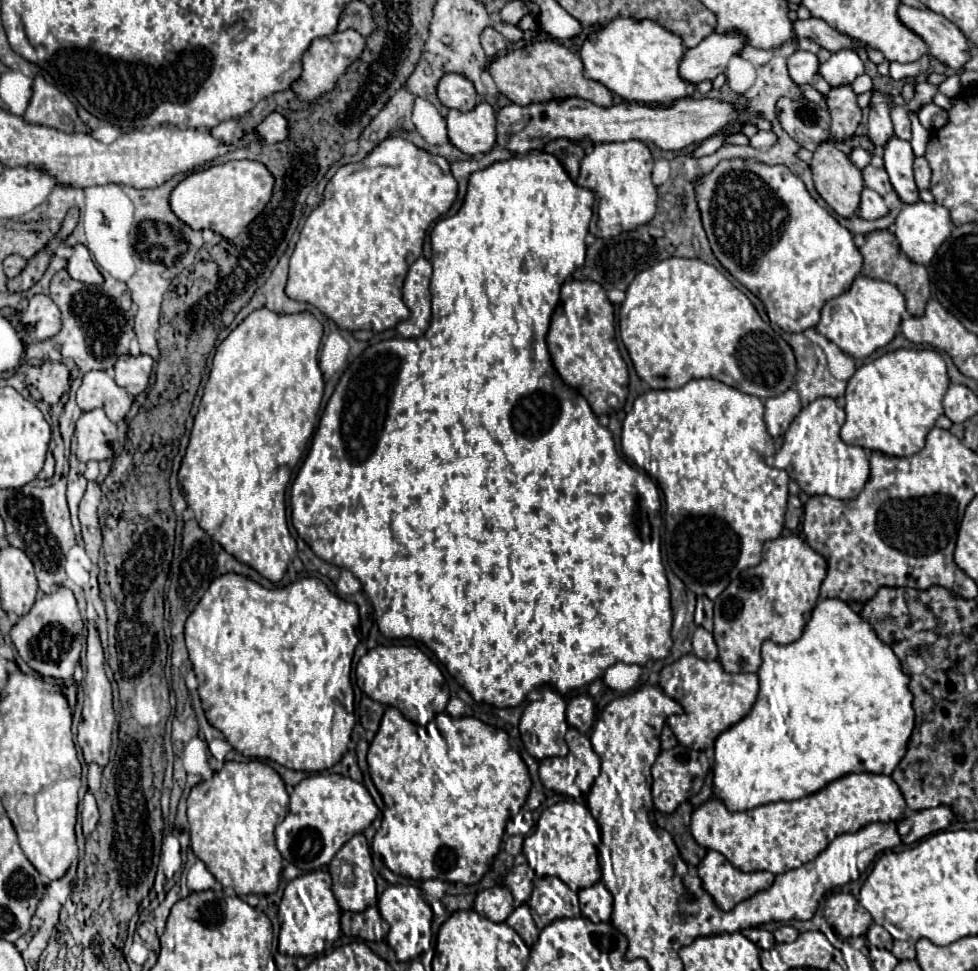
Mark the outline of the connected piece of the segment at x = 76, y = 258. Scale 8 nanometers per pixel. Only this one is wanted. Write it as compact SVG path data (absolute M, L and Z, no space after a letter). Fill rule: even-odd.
M77 244L73 248L73 256L67 262L67 272L73 280L85 282L85 284L101 284L103 276L101 272L95 268L89 250L83 244Z

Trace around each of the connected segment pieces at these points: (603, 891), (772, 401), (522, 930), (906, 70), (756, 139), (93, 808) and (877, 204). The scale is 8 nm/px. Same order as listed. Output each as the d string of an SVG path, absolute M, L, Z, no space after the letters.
M597 882L579 892L581 912L593 922L609 922L613 910L613 896L603 882Z
M789 388L787 392L767 398L765 400L765 424L767 430L773 438L781 436L785 432L785 428L791 424L791 420L797 416L797 412L801 412L801 398L799 394Z
M527 904L515 908L515 912L505 920L523 940L527 946L533 946L537 942L537 936L539 936L539 930L533 922L533 916L531 916L531 910Z
M923 56L919 62L913 64L891 64L891 78L903 80L905 76L917 76L919 72L925 72L929 66L929 56Z
M759 130L755 136L749 138L749 144L751 144L753 148L761 148L761 150L765 150L765 148L769 148L771 144L775 144L775 136L773 136L771 132L763 132L763 130Z
M85 794L83 800L83 810L81 810L81 828L83 828L83 836L87 838L99 820L99 812L97 812L97 804L95 804L95 796L93 794Z
M863 188L861 204L859 204L859 216L865 220L877 220L877 218L885 216L887 212L889 212L889 208L883 202L883 198L875 190Z

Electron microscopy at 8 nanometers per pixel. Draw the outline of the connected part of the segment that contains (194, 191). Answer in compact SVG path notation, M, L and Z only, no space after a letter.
M231 160L215 164L205 170L195 170L183 178L169 196L173 214L191 226L193 230L213 230L227 240L239 236L239 232L265 208L273 190L273 176L261 162Z

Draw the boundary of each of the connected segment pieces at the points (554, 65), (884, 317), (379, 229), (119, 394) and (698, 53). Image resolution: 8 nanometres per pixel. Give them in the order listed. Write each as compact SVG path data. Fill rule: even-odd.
M557 40L525 42L525 46L515 48L491 60L489 74L493 76L493 82L499 88L499 92L507 96L511 102L521 106L541 102L541 100L565 100L569 96L589 100L597 106L609 106L613 102L613 94L601 82L595 82L583 76L581 58L569 52Z
M859 274L847 292L831 298L823 306L821 320L815 330L829 342L837 344L843 352L849 352L853 358L867 358L877 348L887 346L895 338L903 312L905 298L895 284Z
M389 136L389 138L385 138L361 162L341 166L335 172L335 176L327 182L327 186L323 190L323 202L309 214L309 218L307 218L303 230L301 230L299 242L295 246L295 252L291 256L289 282L287 282L287 288L285 288L287 296L293 298L293 300L299 300L299 302L309 302L309 304L317 306L327 318L335 320L335 324L339 328L345 328L345 330L351 330L351 332L353 330L375 330L375 332L381 332L381 330L393 328L397 322L409 318L409 308L403 302L401 288L403 288L403 282L405 282L405 276L407 276L409 266L413 264L413 260L417 260L421 256L421 248L423 248L423 240L425 240L427 228L429 228L429 224L435 218L439 218L441 214L445 214L451 208L451 204L455 202L455 198L457 198L457 182L453 180L451 170L449 170L449 162L443 156L433 156L427 150L417 148L413 142L409 142L409 140L401 138L401 136Z
M91 370L83 376L83 382L77 390L77 404L83 412L101 408L111 422L119 422L126 417L133 400L129 392L119 388L107 372Z
M731 32L731 34L711 34L707 36L701 44L697 44L695 48L689 48L681 62L679 62L679 76L689 82L689 84L699 84L703 80L713 80L717 74L721 74L729 62L731 56L735 56L741 48L745 46L745 38L739 32Z

